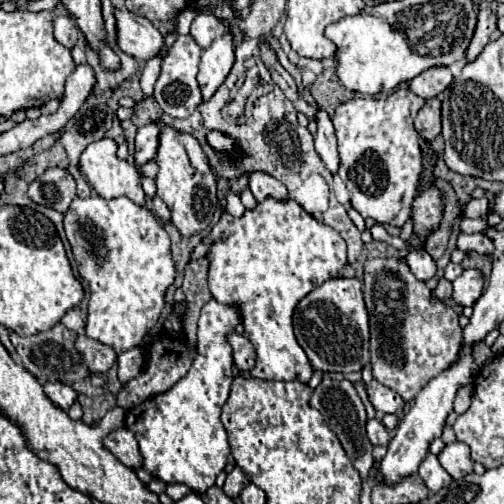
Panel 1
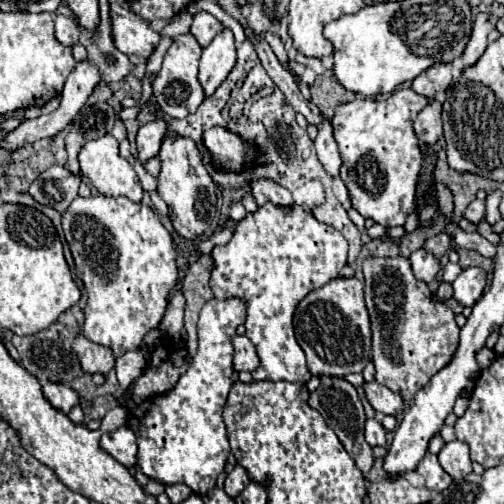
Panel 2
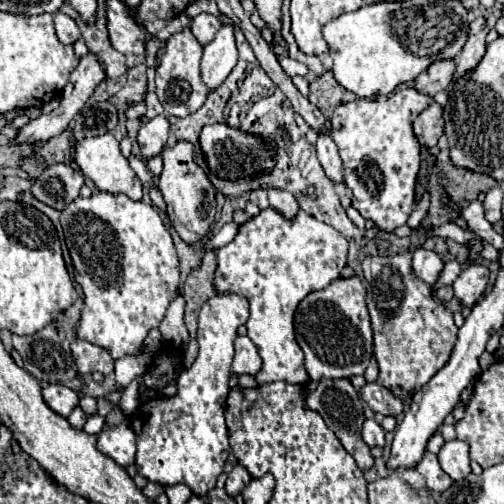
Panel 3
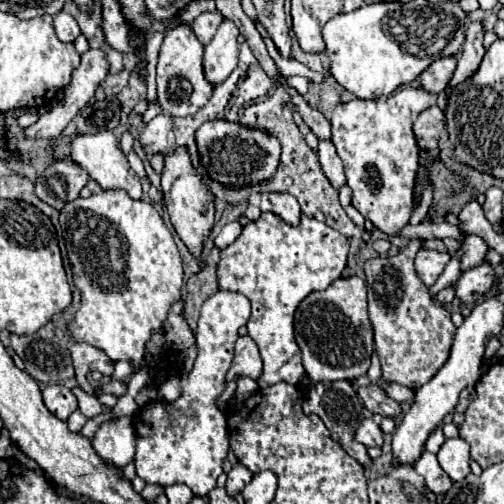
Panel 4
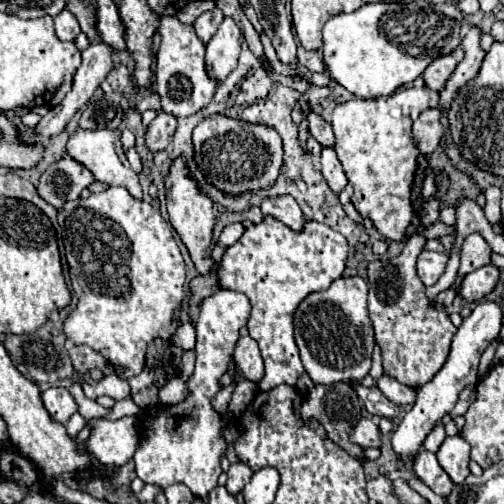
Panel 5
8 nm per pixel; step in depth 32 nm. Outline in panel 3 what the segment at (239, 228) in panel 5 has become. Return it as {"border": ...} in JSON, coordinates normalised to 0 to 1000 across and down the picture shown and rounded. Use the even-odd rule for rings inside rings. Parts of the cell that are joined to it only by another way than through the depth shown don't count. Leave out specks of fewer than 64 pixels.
{"border":[[[468,440],[444,444],[440,456],[437,456],[429,468],[417,472],[413,484],[417,484],[417,492],[440,492],[440,488],[456,484],[456,480],[468,472],[468,464],[472,464],[472,444],[468,444]]]}

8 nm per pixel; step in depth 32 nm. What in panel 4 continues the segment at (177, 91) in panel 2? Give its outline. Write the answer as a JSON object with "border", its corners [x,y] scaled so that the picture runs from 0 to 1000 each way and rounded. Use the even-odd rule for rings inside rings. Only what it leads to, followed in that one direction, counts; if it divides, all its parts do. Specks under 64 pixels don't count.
{"border":[[[353,36],[325,40],[325,83],[313,111],[313,202],[321,218],[337,230],[377,230],[389,226],[417,198],[425,171],[409,159],[401,135],[405,91],[381,63],[373,48],[357,48]]]}

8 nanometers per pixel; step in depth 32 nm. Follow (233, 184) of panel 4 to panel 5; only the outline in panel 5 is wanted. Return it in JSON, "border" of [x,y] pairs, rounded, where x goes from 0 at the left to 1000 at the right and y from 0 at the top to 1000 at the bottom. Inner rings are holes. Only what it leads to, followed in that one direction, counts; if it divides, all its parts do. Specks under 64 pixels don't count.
{"border":[[[421,226],[405,234],[381,266],[385,321],[401,337],[413,365],[444,385],[476,389],[488,381],[532,377],[544,369],[556,329],[560,329],[560,274],[532,246],[500,246],[440,226]]]}

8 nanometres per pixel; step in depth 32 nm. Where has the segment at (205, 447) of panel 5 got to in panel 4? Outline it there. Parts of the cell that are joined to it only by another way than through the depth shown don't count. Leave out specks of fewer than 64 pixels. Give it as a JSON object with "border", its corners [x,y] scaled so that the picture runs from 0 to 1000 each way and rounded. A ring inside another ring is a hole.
{"border":[[[437,575],[417,587],[397,615],[389,651],[393,710],[377,742],[361,746],[361,786],[341,798],[306,798],[282,806],[266,821],[274,881],[266,905],[270,940],[290,958],[313,964],[369,960],[385,984],[405,988],[429,968],[429,948],[440,937],[440,913],[452,901],[452,841],[448,821],[429,810],[429,786],[448,770],[444,746],[464,710],[464,679],[472,651],[492,639],[496,595],[484,583]]]}

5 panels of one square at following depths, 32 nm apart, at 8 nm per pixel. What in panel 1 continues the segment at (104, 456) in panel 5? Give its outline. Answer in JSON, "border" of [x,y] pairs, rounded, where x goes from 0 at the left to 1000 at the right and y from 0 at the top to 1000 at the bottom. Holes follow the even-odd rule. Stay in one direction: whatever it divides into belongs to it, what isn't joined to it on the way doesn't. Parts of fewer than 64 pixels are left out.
{"border":[[[234,849],[222,861],[214,861],[206,869],[206,889],[218,893],[246,925],[254,929],[278,925],[274,877],[270,877],[270,865],[254,849]]]}

